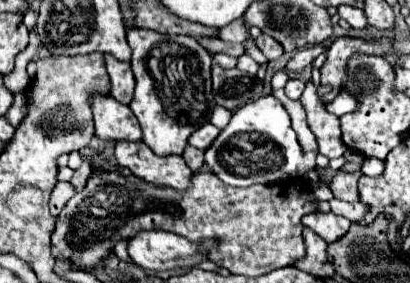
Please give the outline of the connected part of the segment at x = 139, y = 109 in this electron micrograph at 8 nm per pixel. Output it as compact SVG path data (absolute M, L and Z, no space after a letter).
M128 29L132 47L132 71L136 77L136 93L130 109L140 121L144 143L156 155L182 155L188 137L208 123L216 103L210 87L212 55L184 35L156 35L156 31Z

